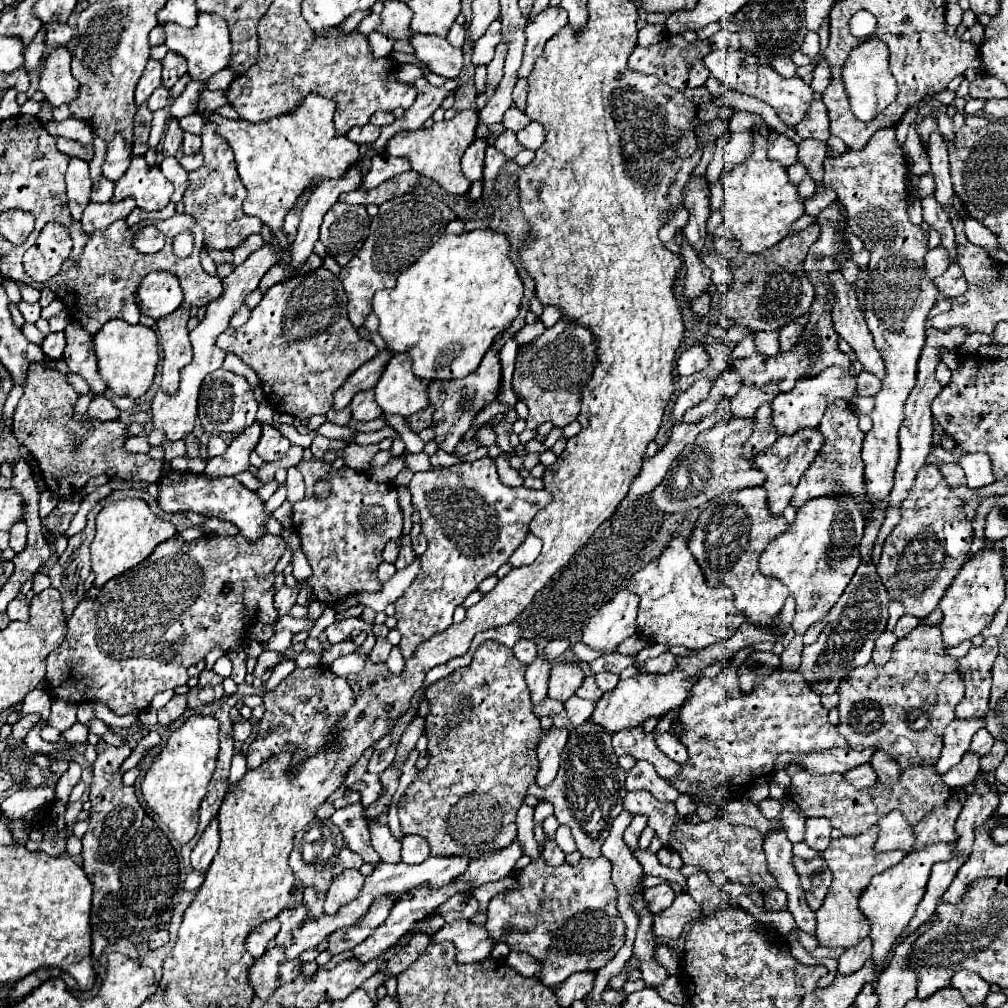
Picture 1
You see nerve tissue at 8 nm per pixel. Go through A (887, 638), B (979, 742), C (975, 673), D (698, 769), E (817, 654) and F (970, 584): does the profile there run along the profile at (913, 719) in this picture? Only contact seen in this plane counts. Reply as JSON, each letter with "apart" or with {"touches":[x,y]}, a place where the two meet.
{"A":{"touches":[889,657]},"B":"apart","C":{"touches":[964,688]},"D":{"touches":[843,737]},"E":{"touches":[849,673]},"F":{"touches":[941,637]}}

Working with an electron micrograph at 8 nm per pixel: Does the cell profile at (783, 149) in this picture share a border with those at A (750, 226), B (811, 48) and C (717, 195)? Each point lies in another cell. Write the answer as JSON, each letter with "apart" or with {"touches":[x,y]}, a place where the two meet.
{"A":{"touches":[774,160]},"B":"apart","C":"apart"}

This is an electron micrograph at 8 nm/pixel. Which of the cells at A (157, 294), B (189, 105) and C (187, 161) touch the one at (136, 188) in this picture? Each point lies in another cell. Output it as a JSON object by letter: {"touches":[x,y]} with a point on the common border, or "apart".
{"A":"apart","B":"apart","C":"apart"}

